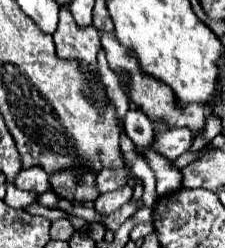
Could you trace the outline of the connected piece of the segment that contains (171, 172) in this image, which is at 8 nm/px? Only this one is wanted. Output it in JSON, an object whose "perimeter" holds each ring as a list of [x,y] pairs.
{"perimeter":[[[148,149],[146,161],[156,175],[156,191],[160,197],[176,193],[176,189],[182,189],[182,171],[172,161],[168,161],[168,157],[160,157],[158,153],[152,153],[152,149]]]}

